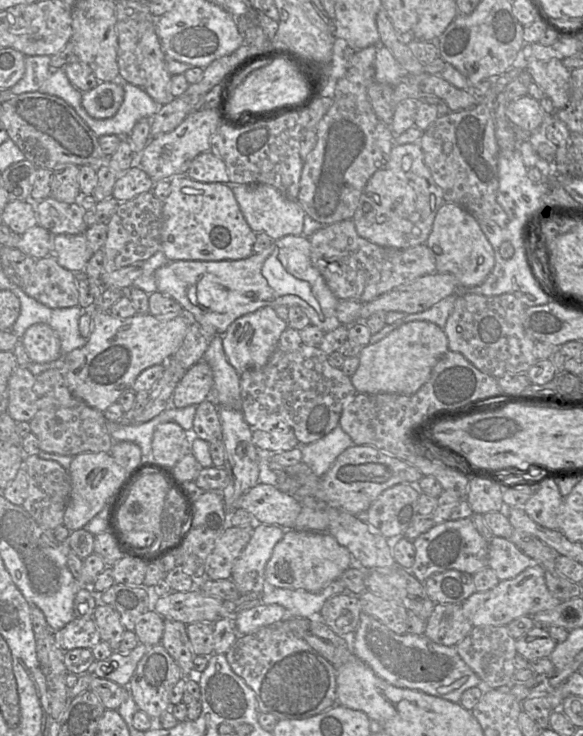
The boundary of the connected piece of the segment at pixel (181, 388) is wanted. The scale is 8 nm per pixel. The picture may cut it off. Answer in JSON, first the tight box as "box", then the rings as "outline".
{"box":[172,360,213,408],"outline":[[[200,360],[191,366],[176,385],[172,404],[176,408],[199,405],[212,393],[213,372],[208,363]]]}

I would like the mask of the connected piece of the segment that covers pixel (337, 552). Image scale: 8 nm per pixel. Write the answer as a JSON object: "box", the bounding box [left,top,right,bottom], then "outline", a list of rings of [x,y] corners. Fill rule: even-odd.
{"box":[264,529,353,593],"outline":[[[286,529],[282,539],[274,546],[265,566],[264,579],[268,587],[304,589],[320,593],[341,574],[352,567],[353,557],[349,550],[339,544],[328,532],[297,531]]]}

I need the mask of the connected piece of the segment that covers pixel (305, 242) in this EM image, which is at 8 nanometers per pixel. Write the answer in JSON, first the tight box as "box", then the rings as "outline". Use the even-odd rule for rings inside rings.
{"box":[154,235,341,340],"outline":[[[287,235],[273,240],[271,245],[260,253],[253,253],[240,260],[170,261],[155,271],[154,279],[157,290],[179,302],[185,313],[191,314],[205,332],[210,333],[211,340],[215,335],[223,335],[228,326],[237,318],[266,306],[281,305],[302,308],[310,319],[310,324],[327,333],[341,325],[335,316],[335,306],[339,299],[329,289],[319,270],[313,266],[310,249],[308,237]]]}

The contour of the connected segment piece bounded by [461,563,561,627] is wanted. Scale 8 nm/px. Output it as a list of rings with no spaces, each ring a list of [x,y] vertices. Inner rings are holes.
[[[533,563],[515,578],[499,581],[498,585],[485,592],[475,592],[461,605],[473,627],[506,626],[521,616],[533,616],[536,613],[553,609],[560,604],[547,588],[544,570],[540,563]]]

